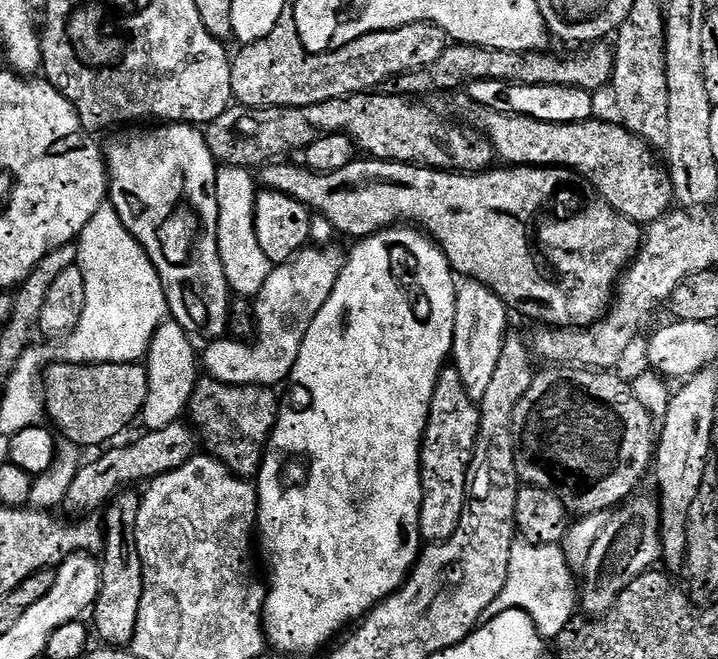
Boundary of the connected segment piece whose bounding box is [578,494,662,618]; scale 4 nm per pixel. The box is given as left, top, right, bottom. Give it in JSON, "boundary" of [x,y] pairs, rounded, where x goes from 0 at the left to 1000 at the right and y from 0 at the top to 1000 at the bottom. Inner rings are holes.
{"boundary":[[[882,751],[845,785],[840,804],[833,810],[833,822],[827,822],[827,835],[822,835],[822,847],[811,863],[813,892],[811,886],[805,917],[820,929],[815,929],[820,936],[840,935],[852,924],[866,895],[872,895],[883,877],[909,866],[921,854],[919,762],[912,751],[891,751]]]}

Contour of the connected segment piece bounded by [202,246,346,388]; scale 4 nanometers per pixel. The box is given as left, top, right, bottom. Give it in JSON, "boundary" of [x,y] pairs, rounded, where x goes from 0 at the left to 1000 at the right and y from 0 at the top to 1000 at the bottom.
{"boundary":[[[425,373],[409,393],[383,402],[369,432],[354,451],[354,514],[350,519],[327,513],[294,517],[288,524],[290,530],[281,534],[283,563],[286,558],[290,563],[286,566],[294,575],[327,589],[379,589],[384,583],[394,584],[405,572],[409,549],[415,549],[415,531],[421,531],[432,489],[443,483],[443,470],[454,464],[454,452],[460,452],[465,428],[471,428],[471,416],[479,408],[481,393],[481,384],[474,384],[468,373]]]}

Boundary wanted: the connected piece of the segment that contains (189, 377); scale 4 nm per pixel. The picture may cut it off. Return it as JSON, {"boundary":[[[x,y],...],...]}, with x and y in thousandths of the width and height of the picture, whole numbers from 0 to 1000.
{"boundary":[[[235,483],[220,495],[206,527],[206,596],[198,627],[198,643],[205,654],[226,653],[226,646],[247,642],[260,627],[262,613],[276,581],[276,528],[267,522],[260,501]]]}

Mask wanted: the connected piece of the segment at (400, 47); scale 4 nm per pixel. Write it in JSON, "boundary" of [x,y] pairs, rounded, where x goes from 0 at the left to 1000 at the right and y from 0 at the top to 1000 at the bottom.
{"boundary":[[[396,17],[387,39],[352,67],[338,68],[334,80],[322,86],[323,143],[330,159],[341,164],[414,164],[437,161],[443,155],[460,155],[465,149],[490,146],[496,140],[515,140],[528,135],[533,121],[545,123],[561,109],[575,109],[610,94],[627,70],[627,56],[609,36],[567,36],[558,42],[545,42],[536,49],[517,49],[482,70],[462,79],[428,79],[415,58],[412,35],[405,17]]]}

